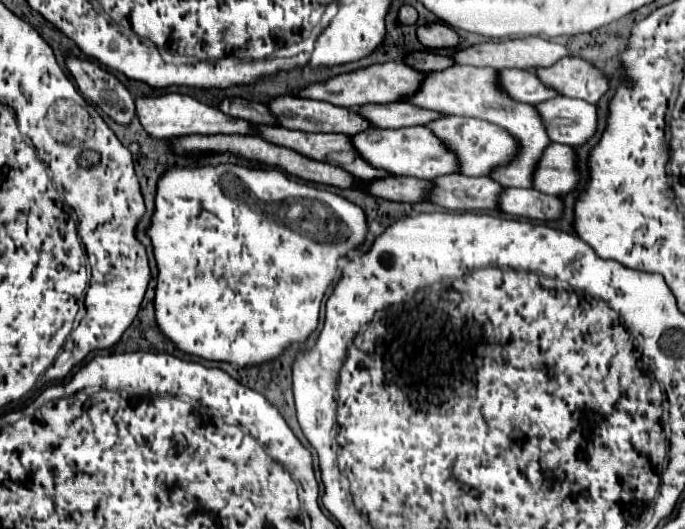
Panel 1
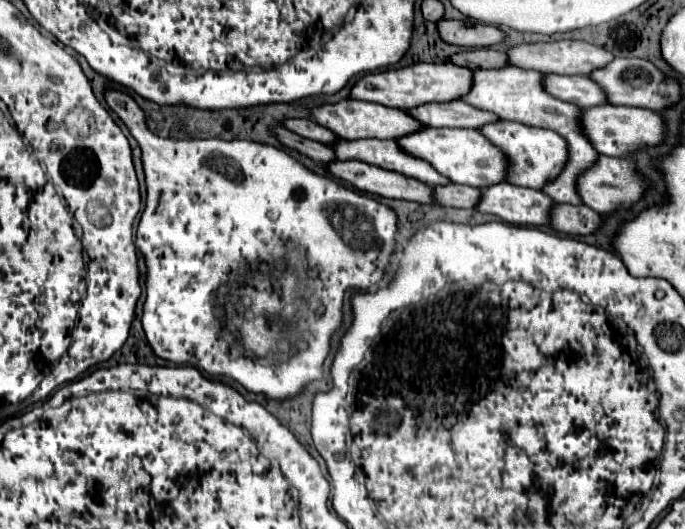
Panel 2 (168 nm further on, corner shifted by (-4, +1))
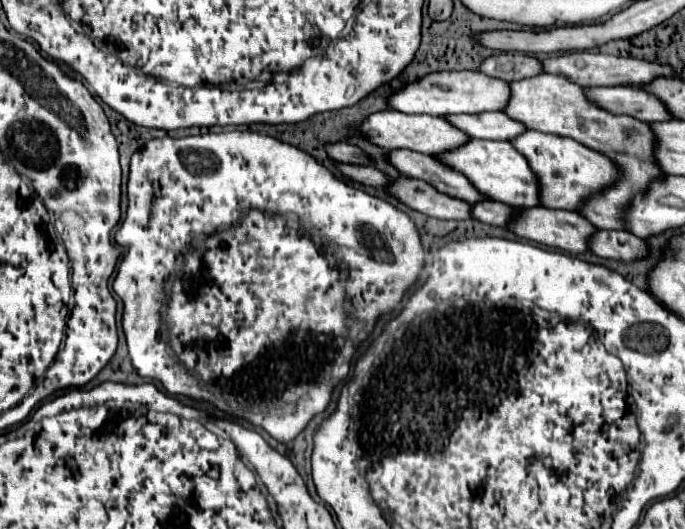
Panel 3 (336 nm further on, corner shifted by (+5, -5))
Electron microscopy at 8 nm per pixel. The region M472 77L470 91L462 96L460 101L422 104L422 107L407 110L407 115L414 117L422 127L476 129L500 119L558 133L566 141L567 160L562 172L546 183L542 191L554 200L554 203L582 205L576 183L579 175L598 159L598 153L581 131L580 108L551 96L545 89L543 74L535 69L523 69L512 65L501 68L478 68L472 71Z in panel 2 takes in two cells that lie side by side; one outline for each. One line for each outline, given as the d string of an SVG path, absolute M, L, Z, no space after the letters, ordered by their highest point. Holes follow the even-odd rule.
M509 65L501 68L478 68L472 71L473 83L470 91L462 96L462 102L495 114L498 119L519 122L551 130L565 139L567 144L567 160L555 179L542 187L543 194L549 196L554 203L582 205L576 183L579 175L591 167L598 159L598 153L581 131L581 110L566 101L557 100L545 89L543 74L535 69L523 69Z
M462 100L422 104L422 107L407 110L407 115L414 117L422 127L435 128L476 129L498 120L492 112L474 108Z

